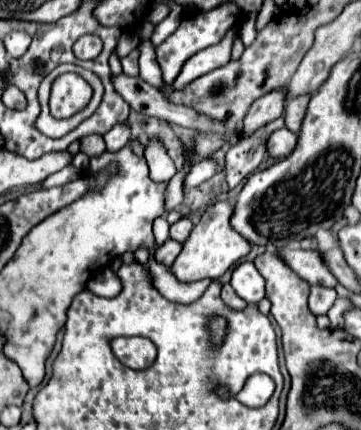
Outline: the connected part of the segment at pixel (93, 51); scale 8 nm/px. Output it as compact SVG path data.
M83 35L73 45L73 55L77 59L95 59L103 49L103 43L97 35Z

